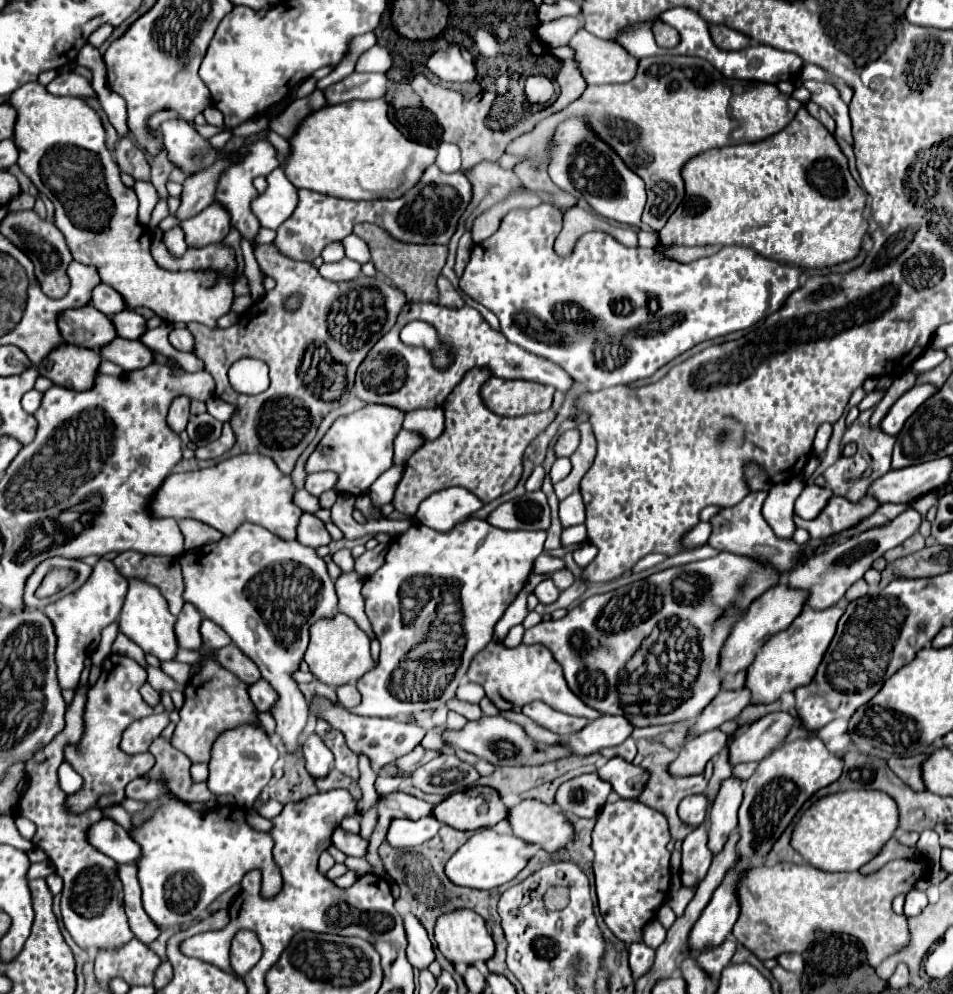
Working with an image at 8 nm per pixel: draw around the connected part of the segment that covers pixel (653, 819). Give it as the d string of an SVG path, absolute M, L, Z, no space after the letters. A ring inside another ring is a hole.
M618 799L614 803L604 805L602 813L598 815L596 827L592 831L592 849L596 853L594 875L596 875L600 915L604 917L608 929L626 945L642 941L644 925L654 919L656 911L668 897L670 891L670 853L666 849L668 841L670 841L670 831L666 817L656 809L640 805L638 801Z

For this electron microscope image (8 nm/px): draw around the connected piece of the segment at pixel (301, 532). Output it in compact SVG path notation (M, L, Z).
M304 513L300 517L300 523L298 523L298 537L296 537L302 545L308 545L308 547L320 547L320 545L328 545L330 543L330 535L328 531L324 529L324 523L310 515L310 513Z

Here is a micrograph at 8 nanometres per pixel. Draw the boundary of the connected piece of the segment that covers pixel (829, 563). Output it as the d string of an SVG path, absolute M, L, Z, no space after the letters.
M910 507L908 511L900 513L894 521L890 521L888 525L882 527L874 527L868 529L868 533L860 533L840 545L836 545L836 549L828 549L828 553L824 553L824 557L814 557L812 561L808 561L808 565L804 565L804 569L796 569L796 573L792 573L792 577L788 577L788 585L796 587L796 589L808 589L810 591L810 599L806 601L806 607L816 607L816 609L826 609L836 605L846 589L864 577L864 573L872 567L872 561L882 557L888 549L892 549L894 545L900 545L902 541L906 541L912 533L918 531L922 523L922 515Z

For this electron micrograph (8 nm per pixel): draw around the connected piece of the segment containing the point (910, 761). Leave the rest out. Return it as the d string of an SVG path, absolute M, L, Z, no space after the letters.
M920 753L914 757L892 757L888 759L890 769L914 791L924 791L922 781L922 763L928 759L928 753Z

